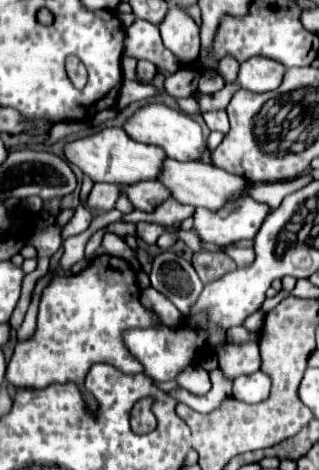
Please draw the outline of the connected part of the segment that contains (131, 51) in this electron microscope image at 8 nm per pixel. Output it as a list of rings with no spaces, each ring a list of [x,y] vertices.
[[[135,20],[125,30],[125,44],[123,44],[123,56],[135,58],[135,60],[151,60],[159,72],[163,74],[175,74],[181,66],[187,70],[197,70],[197,64],[201,62],[201,56],[191,64],[181,64],[161,42],[159,30],[155,24],[147,20]]]

